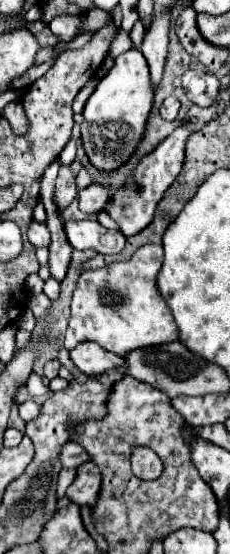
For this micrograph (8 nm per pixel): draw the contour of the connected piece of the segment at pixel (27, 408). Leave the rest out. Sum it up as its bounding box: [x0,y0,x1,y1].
[19,400,39,422]

